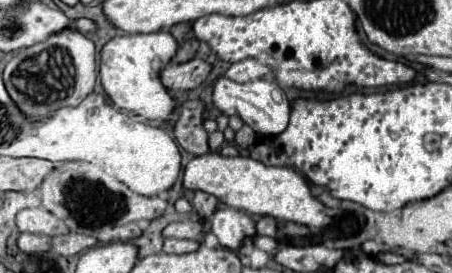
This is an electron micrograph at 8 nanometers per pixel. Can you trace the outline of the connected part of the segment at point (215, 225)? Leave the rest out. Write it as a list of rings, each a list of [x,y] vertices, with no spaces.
[[[217,209],[211,215],[211,233],[219,239],[219,245],[237,251],[245,235],[255,237],[255,223],[245,211],[237,209]]]

